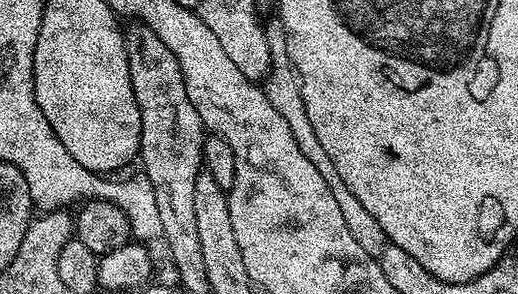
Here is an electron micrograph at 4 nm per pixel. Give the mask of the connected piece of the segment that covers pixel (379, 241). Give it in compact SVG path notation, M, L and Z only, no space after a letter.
M271 18L270 21L267 19L264 27L270 51L270 72L264 81L268 102L272 102L272 106L276 106L276 110L280 110L280 114L284 114L284 122L288 122L288 126L292 130L292 138L296 138L296 146L300 146L300 150L304 150L308 162L312 162L312 166L316 166L316 170L320 170L320 174L324 174L324 182L328 182L328 187L332 189L332 195L336 197L336 203L340 205L340 211L344 213L344 222L348 225L348 231L352 234L352 238L356 238L358 245L369 256L376 258L386 249L388 243L384 230L380 230L380 222L376 222L376 218L372 218L372 214L368 214L368 210L364 210L364 206L360 206L356 194L352 194L352 190L348 190L348 186L344 186L344 182L340 182L340 174L336 174L336 170L332 166L332 158L328 158L328 154L324 154L324 146L320 146L320 141L316 138L316 130L312 130L312 122L308 122L308 110L304 110L304 98L300 94L300 82L298 75L294 73L294 63L288 54L288 42L282 21L277 18Z

